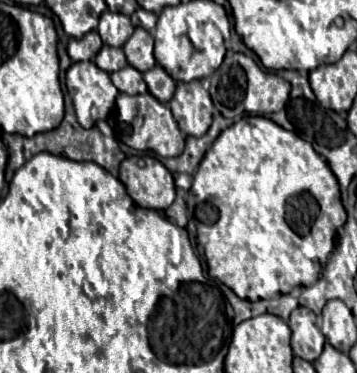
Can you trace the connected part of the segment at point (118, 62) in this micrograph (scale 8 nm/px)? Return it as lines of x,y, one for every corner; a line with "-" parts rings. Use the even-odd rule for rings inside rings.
104,45
104,47
98,51
98,55
96,55
96,65
98,65
102,71
106,71
106,73
114,73
114,71
126,67
128,61
126,61
126,55
124,55
122,49

